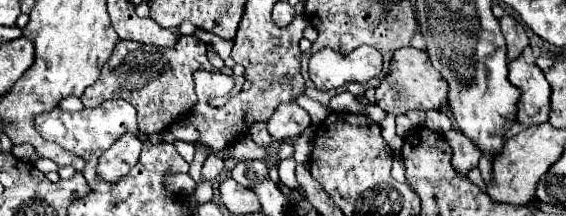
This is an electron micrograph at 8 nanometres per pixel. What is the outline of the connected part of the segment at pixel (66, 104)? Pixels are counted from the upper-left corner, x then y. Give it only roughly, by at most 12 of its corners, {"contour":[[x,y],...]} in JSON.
{"contour":[[69,96],[58,107],[68,112],[84,109],[80,98]]}

